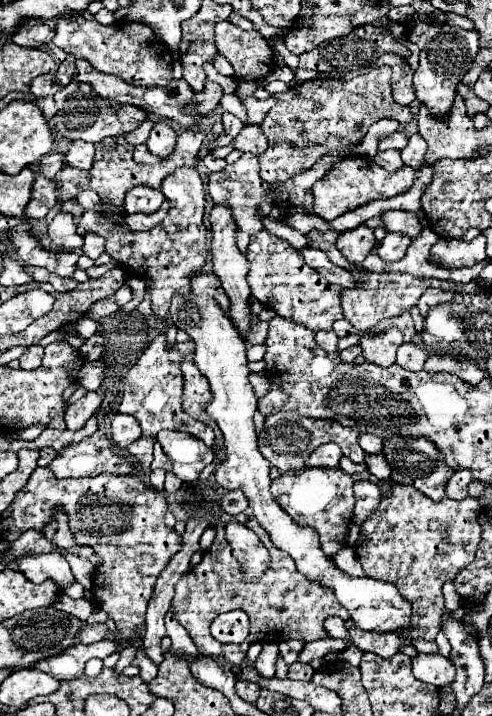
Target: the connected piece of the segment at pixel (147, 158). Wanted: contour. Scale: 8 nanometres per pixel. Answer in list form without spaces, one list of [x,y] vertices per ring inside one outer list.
[[[145,144],[135,146],[135,160],[139,164],[157,164],[157,162],[161,162],[161,158],[155,158],[153,154],[149,154],[149,150],[147,150]]]

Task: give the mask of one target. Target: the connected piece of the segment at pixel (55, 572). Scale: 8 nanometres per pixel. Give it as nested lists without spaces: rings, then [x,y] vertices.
[[[59,552],[39,554],[37,558],[21,558],[19,570],[23,574],[27,574],[27,578],[35,584],[45,582],[45,580],[53,580],[53,584],[61,592],[67,590],[75,582],[69,562]]]

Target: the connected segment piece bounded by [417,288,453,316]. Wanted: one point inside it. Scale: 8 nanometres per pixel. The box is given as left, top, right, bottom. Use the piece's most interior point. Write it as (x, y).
(432, 297)

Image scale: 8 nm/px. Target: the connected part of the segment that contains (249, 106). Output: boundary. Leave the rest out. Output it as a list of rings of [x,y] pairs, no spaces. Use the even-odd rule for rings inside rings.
[[[255,82],[247,84],[247,92],[239,92],[239,98],[247,110],[247,124],[261,124],[265,114],[269,112],[269,108],[275,104],[275,98],[267,98],[267,100],[257,100],[253,96],[255,92]]]

